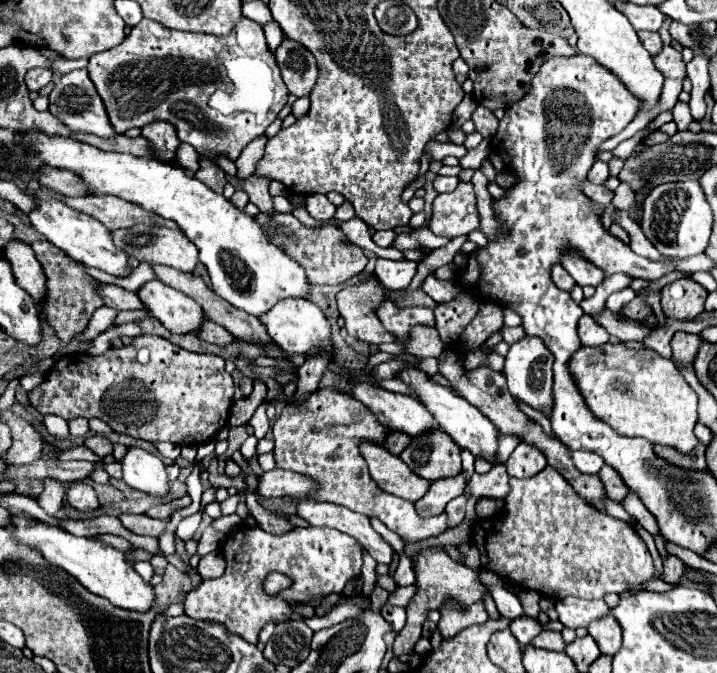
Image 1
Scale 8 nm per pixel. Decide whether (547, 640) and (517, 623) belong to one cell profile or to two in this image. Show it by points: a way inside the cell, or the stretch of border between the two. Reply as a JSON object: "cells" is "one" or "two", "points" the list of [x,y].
{"cells":"two","points":[[529,645],[529,643],[536,636],[538,636],[540,632],[543,632],[543,630]]}

